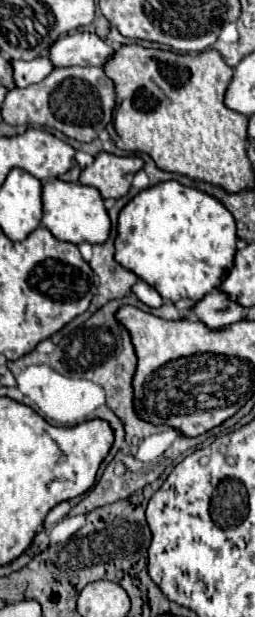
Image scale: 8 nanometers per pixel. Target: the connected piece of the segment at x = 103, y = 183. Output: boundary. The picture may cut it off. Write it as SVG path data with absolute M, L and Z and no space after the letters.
M99 153L91 165L87 165L79 181L83 185L91 185L99 189L101 197L123 197L129 187L133 175L143 167L143 159L139 157L117 157L111 153Z

